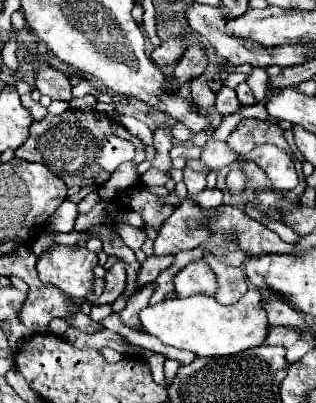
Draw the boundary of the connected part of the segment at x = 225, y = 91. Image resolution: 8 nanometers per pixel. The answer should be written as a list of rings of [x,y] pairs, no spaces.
[[[221,87],[219,93],[217,93],[215,107],[217,107],[219,113],[229,115],[229,113],[235,113],[235,111],[241,107],[241,103],[239,103],[239,99],[237,99],[237,95],[235,95],[233,89],[229,89],[229,87]]]

